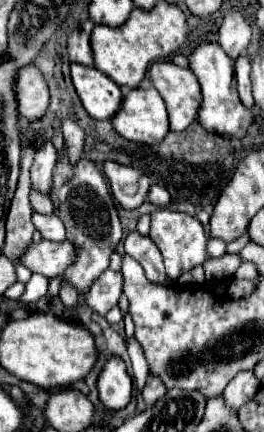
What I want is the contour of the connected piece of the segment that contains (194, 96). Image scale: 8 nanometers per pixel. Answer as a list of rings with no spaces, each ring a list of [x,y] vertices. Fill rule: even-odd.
[[[158,61],[150,67],[150,81],[166,101],[168,115],[170,115],[170,131],[184,131],[188,125],[196,121],[202,95],[200,95],[200,83],[190,69],[182,69],[170,61]]]

